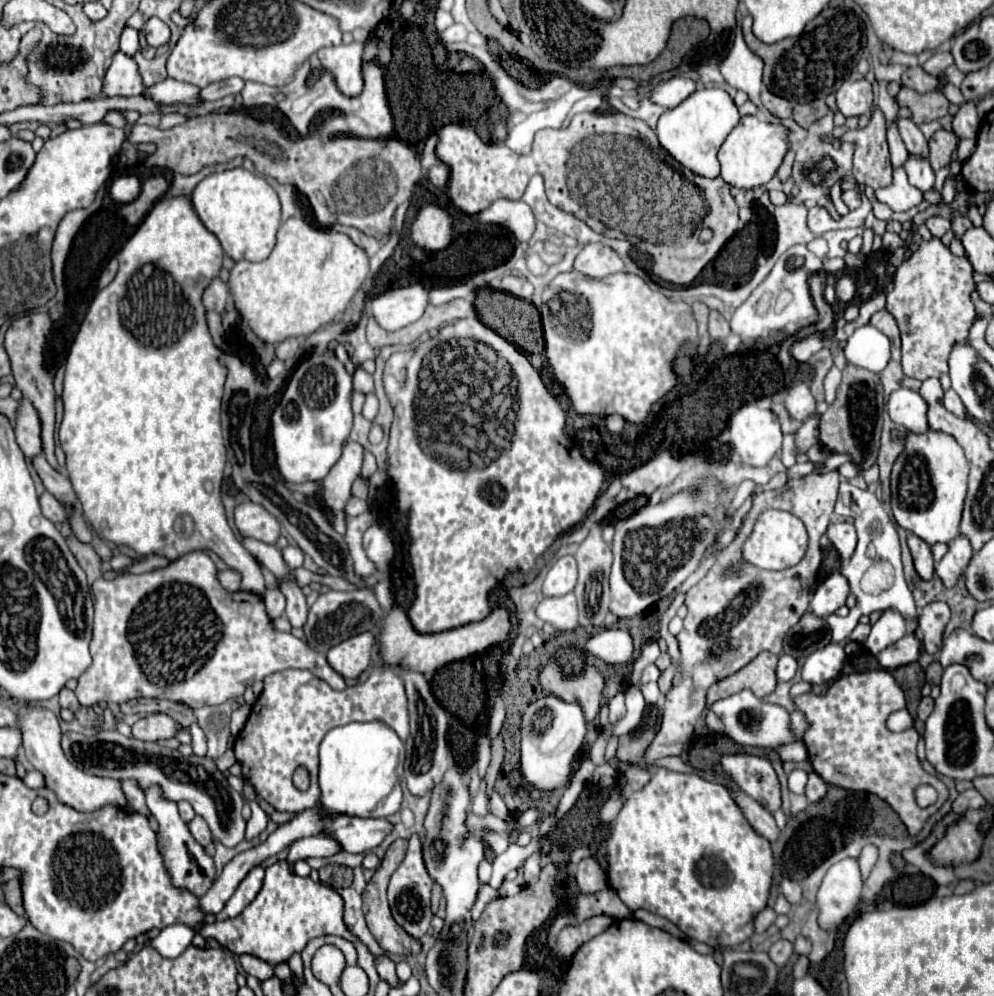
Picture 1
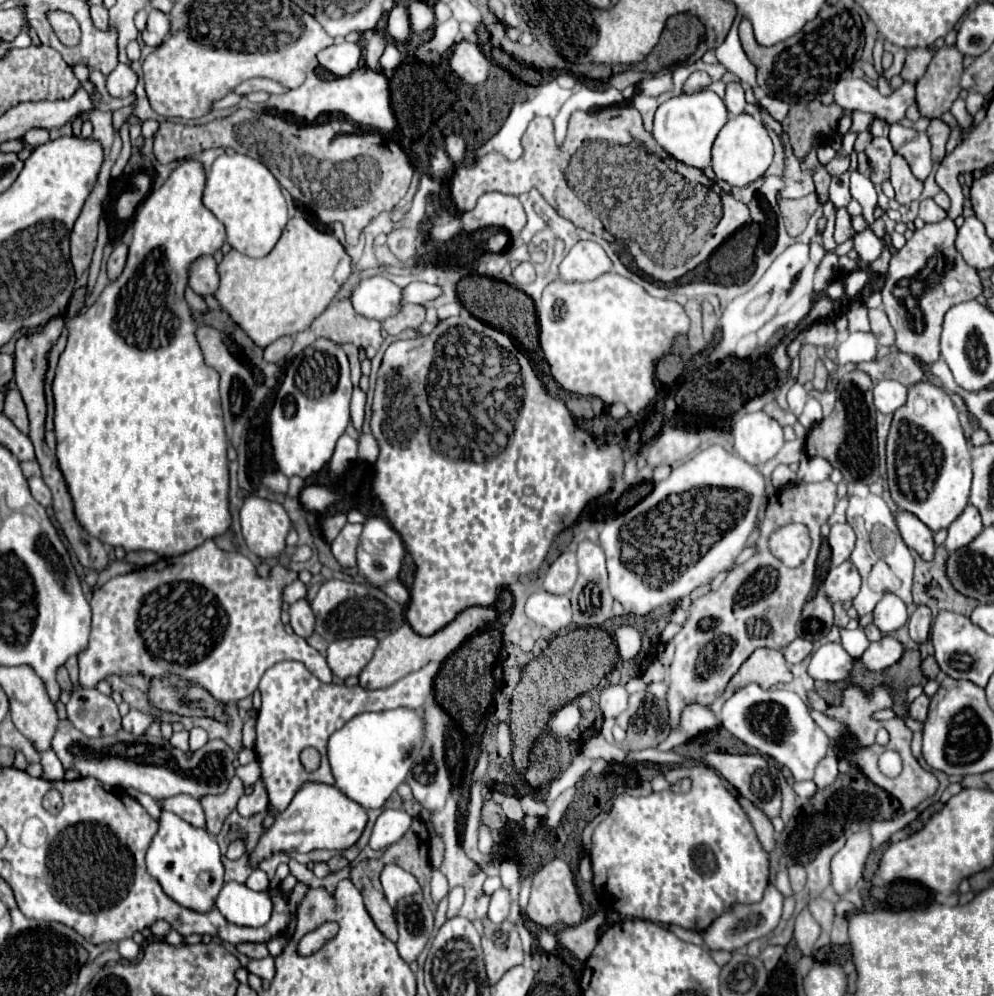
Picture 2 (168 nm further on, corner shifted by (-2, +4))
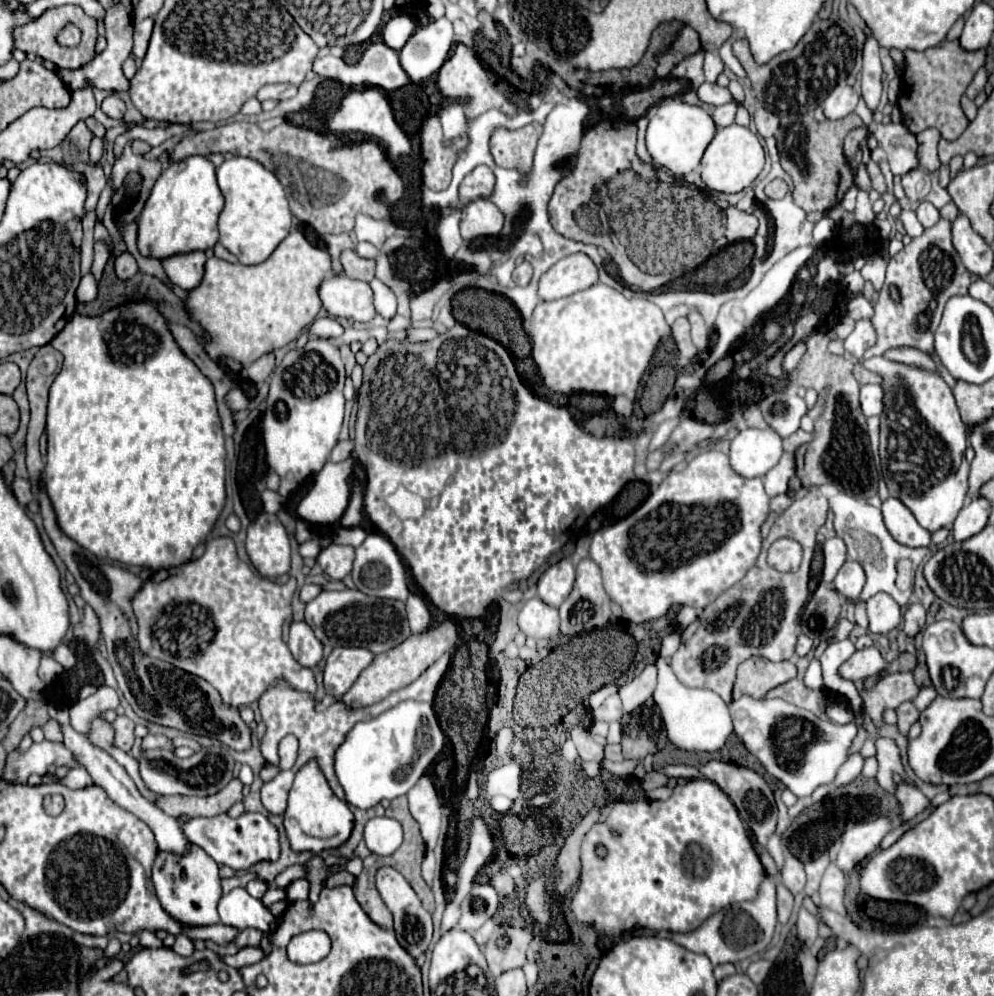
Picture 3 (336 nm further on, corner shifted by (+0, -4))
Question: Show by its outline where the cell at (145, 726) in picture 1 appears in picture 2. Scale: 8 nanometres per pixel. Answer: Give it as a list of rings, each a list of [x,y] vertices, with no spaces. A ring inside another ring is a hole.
[[[129,710],[129,714],[123,716],[123,730],[131,732],[131,734],[143,734],[153,720],[155,718],[151,714],[145,714],[139,710]]]

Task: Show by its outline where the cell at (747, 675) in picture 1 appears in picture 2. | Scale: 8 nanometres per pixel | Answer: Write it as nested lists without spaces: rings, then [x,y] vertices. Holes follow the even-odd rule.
[[[755,650],[749,656],[749,662],[741,666],[741,670],[731,678],[727,692],[735,692],[751,682],[761,688],[771,688],[781,682],[791,682],[791,666],[785,662],[779,650]]]

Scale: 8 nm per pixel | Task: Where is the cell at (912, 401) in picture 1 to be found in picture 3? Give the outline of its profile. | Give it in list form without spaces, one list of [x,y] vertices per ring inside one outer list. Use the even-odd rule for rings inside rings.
[[[881,384],[861,386],[861,408],[865,416],[879,416],[883,412],[883,388]]]

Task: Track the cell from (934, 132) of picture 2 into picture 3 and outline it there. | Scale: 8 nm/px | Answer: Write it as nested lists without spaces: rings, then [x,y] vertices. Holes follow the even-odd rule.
[[[927,128],[921,134],[917,134],[917,142],[919,142],[919,162],[929,172],[939,170],[939,166],[941,166],[941,162],[937,158],[937,142],[939,140],[941,140],[941,132],[937,128]]]

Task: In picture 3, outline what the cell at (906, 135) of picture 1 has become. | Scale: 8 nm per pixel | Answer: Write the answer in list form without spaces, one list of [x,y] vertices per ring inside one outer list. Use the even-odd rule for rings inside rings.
[[[839,84],[839,86],[835,86],[835,90],[831,90],[831,94],[823,102],[825,116],[829,120],[839,120],[839,118],[843,118],[855,110],[857,100],[859,100],[859,96],[857,96],[853,86]]]

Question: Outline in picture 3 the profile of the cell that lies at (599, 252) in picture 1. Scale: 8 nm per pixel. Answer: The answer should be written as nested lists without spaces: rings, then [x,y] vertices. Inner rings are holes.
[[[571,254],[551,266],[539,280],[539,296],[543,300],[557,300],[585,290],[599,282],[599,272],[593,260],[583,254]]]

